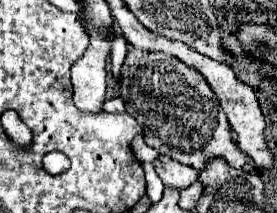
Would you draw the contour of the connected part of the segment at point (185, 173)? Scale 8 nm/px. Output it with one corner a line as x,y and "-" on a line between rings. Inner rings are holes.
160,156
160,160
154,164
158,176
162,178
164,186
176,186
176,188
188,188
198,180
198,170
190,168
186,164
176,162
170,156

